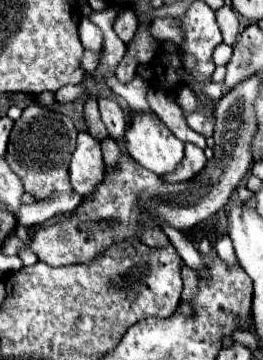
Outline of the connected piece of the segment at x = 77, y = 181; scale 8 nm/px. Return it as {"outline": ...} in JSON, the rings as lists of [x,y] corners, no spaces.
{"outline":[[[79,133],[77,149],[71,157],[71,185],[79,195],[89,195],[105,177],[105,163],[101,157],[99,141],[95,141],[89,133]]]}

